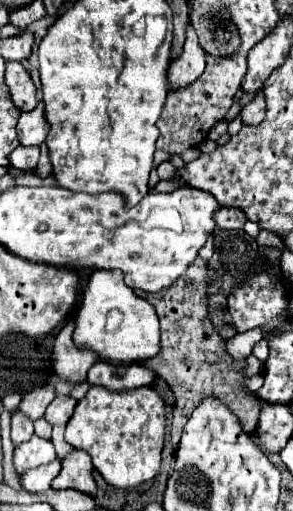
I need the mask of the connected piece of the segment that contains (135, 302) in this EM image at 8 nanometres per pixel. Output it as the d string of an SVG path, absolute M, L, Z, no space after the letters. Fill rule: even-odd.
M94 270L74 314L72 340L82 350L96 352L98 360L102 362L110 362L112 366L130 366L158 354L160 324L154 306L138 298L134 290L124 284L124 274L120 270Z

